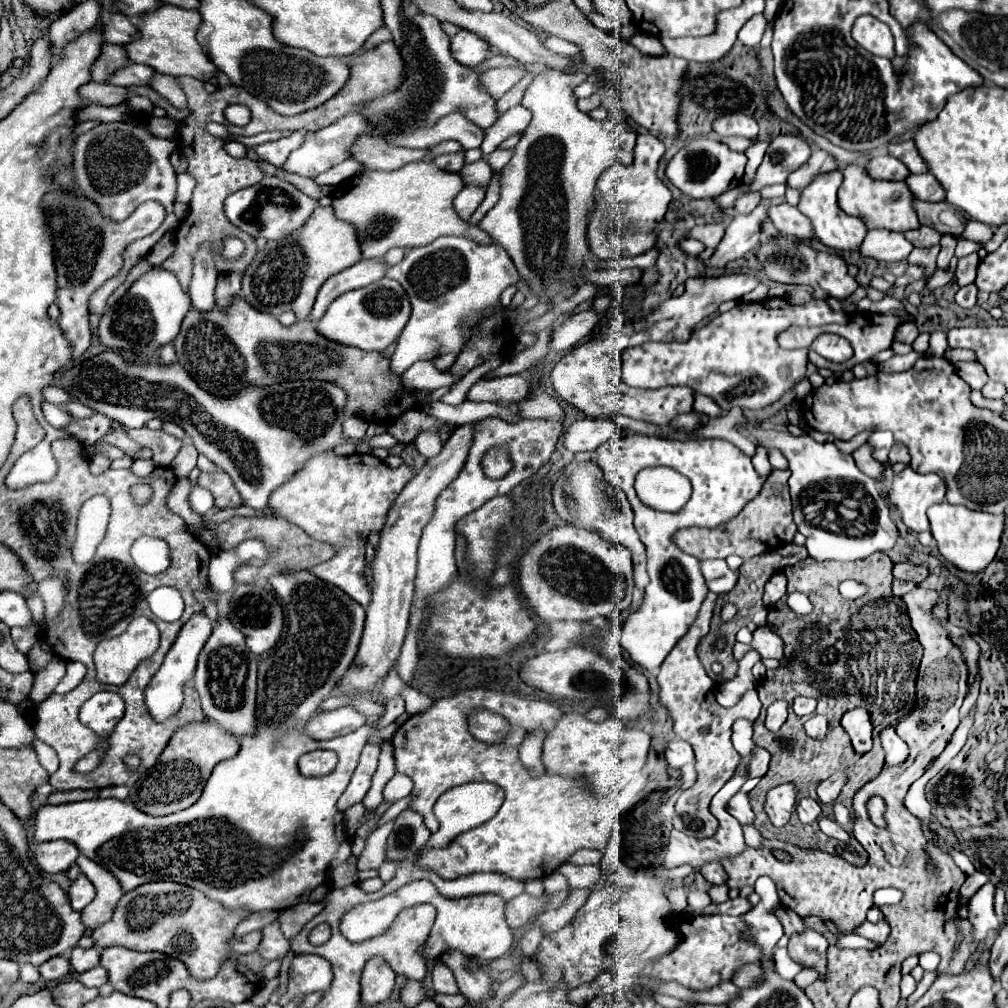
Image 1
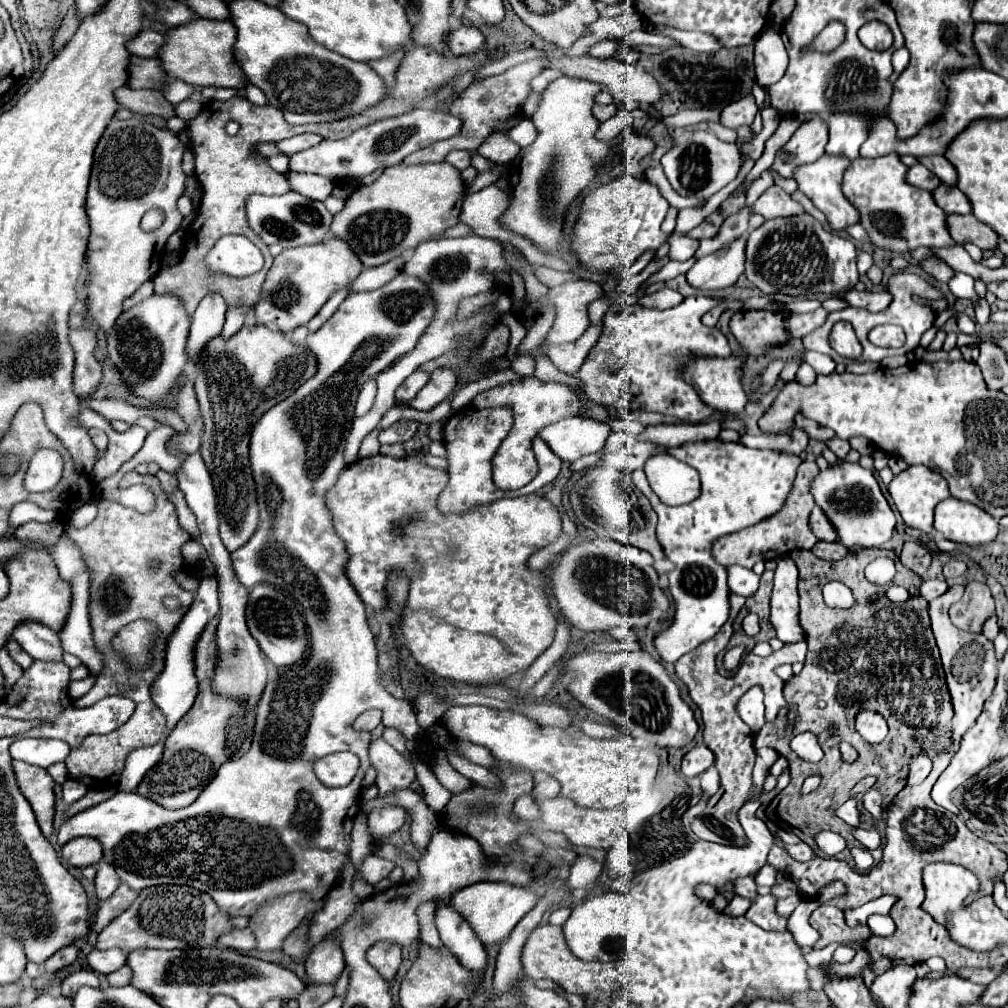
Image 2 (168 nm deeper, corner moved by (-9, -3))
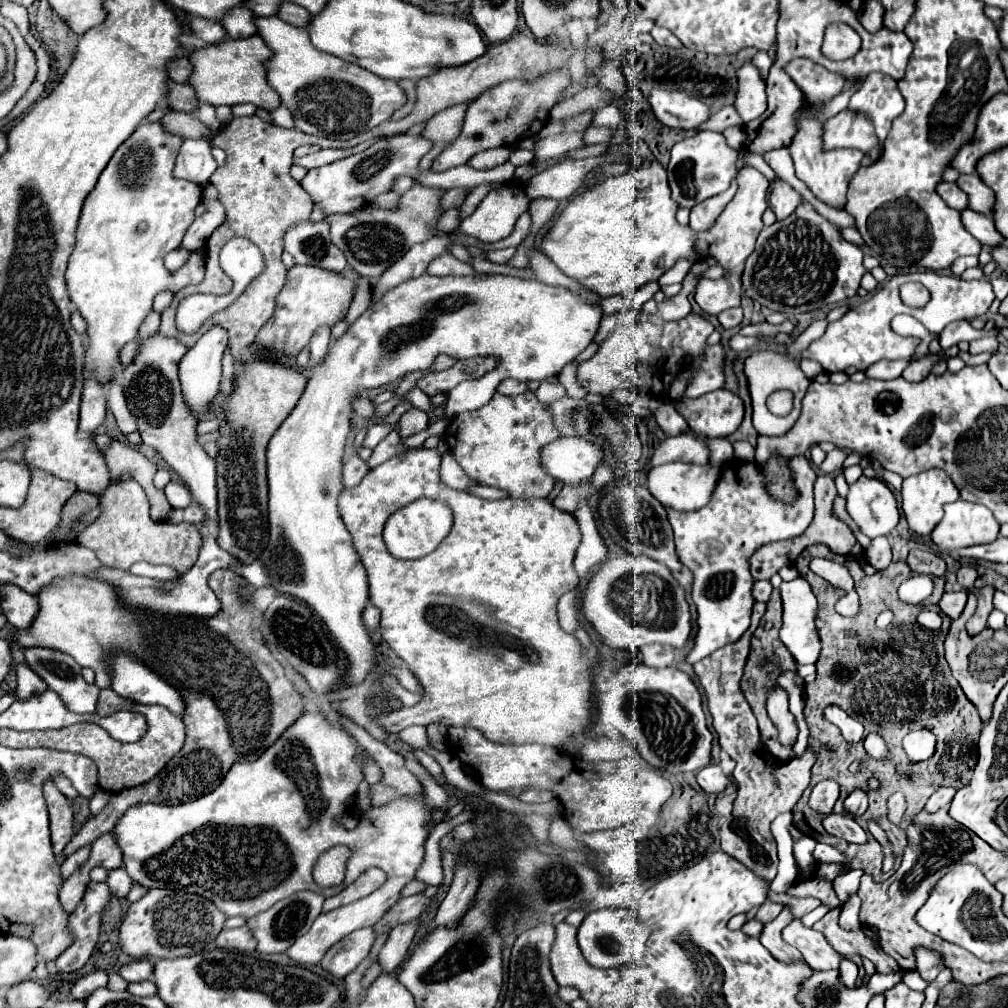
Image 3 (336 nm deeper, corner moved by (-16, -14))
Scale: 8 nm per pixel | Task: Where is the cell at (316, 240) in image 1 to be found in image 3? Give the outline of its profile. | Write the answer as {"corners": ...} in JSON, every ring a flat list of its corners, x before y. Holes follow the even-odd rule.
{"corners":[[294,265,288,271,288,281,276,299,274,315,256,335,256,345,288,357,298,355,308,345,316,327,332,327,344,319,354,295,356,277,358,275,352,271,332,273,320,267]]}

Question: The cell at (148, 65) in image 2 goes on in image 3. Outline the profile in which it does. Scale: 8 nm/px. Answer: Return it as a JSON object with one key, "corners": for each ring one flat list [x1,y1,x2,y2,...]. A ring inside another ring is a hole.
{"corners":[[168,83,170,91,168,91,168,105,174,109,174,111,184,111,184,113,192,113,200,101,196,97,196,91,190,87,190,85,178,85,178,83]]}

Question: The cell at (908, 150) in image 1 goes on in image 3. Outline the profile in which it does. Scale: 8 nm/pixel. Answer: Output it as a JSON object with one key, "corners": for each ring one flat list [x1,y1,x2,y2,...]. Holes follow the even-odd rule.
{"corners":[[978,173,972,175,960,175,958,185,962,187,962,191,968,193,970,197,970,209,982,213,982,215,992,215,992,207,994,207,994,195,992,189,980,179]]}

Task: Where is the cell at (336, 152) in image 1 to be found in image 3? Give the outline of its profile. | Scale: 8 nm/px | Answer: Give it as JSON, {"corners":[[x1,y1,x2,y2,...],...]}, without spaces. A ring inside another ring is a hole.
{"corners":[[394,135,388,139,376,141,374,145,364,149,362,153,350,155,346,159,334,161,330,165,318,167,318,169,310,169,308,175,300,181,300,185,312,197,314,205,318,205,326,215,330,215,330,213,354,213,356,209,368,205,374,197,390,191,394,181,400,175,416,177,420,173,418,163,430,149,432,149,432,141,424,139,422,135,414,135,414,137,412,135],[394,151,398,151,398,153,394,155],[362,173,374,173,376,183,362,189],[354,189,360,189,360,191,354,191]]}

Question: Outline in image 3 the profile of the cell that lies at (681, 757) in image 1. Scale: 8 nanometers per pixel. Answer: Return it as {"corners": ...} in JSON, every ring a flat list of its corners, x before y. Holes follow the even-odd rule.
{"corners":[[708,765,698,773,698,785,706,791,706,793,722,793,728,785,730,785,730,777,724,775,724,771,720,769,720,765]]}

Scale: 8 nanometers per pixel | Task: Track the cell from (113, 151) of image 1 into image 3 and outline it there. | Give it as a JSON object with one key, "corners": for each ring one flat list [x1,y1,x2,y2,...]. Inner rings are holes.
{"corners":[[142,121,140,127,116,149,82,207,76,229,76,247,70,255,70,263,66,269,66,285,72,303,78,307,88,325,84,379,96,379,104,387,108,387,116,379,116,375,122,373,124,365,120,363,118,353,128,341,138,339,138,329,150,313,154,297,160,291,176,293,186,285,198,283,198,279,190,279,190,275,186,279,186,273,172,273,164,267,164,255,180,247,187,229,196,219,194,209,202,201,202,189,196,183,172,177,174,161,182,141,182,137,168,133,160,121],[138,221,148,221,144,233,136,231]]}

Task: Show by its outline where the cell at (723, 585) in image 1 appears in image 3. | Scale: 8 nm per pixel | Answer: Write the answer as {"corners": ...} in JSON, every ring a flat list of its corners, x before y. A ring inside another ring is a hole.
{"corners":[[756,581,754,583,754,599,756,601,768,601,770,593,772,593,770,581]]}

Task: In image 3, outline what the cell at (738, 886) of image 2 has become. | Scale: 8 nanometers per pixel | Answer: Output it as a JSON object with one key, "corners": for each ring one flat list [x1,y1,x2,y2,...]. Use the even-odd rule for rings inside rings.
{"corners":[[766,901,766,903,764,903,760,909,758,909,756,919,758,919,758,921,762,921,762,923,768,923,768,921,776,919,776,915,780,915,780,911,782,911,782,909,784,909,782,905,772,903,772,901]]}

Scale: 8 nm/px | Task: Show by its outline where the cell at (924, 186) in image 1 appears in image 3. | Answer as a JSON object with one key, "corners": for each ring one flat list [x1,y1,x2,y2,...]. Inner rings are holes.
{"corners":[[966,209,966,211,962,213,962,221,964,221,964,227,966,227,984,247,994,249,994,247,1000,247,1000,245,1006,241,1006,239,996,231,996,227,994,227,994,223,992,223,990,217,984,217,984,215,976,213,976,211]]}

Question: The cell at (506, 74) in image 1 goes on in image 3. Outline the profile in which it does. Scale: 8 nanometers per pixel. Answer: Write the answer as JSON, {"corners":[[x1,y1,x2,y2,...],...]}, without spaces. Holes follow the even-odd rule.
{"corners":[[554,71,538,81,504,81,498,87,488,89,466,109,462,133,452,141,432,163,432,171,446,171,458,165,466,165,470,157,492,147,516,147,524,137,536,137,550,119,550,109,558,103,562,91,570,85,568,71]]}

